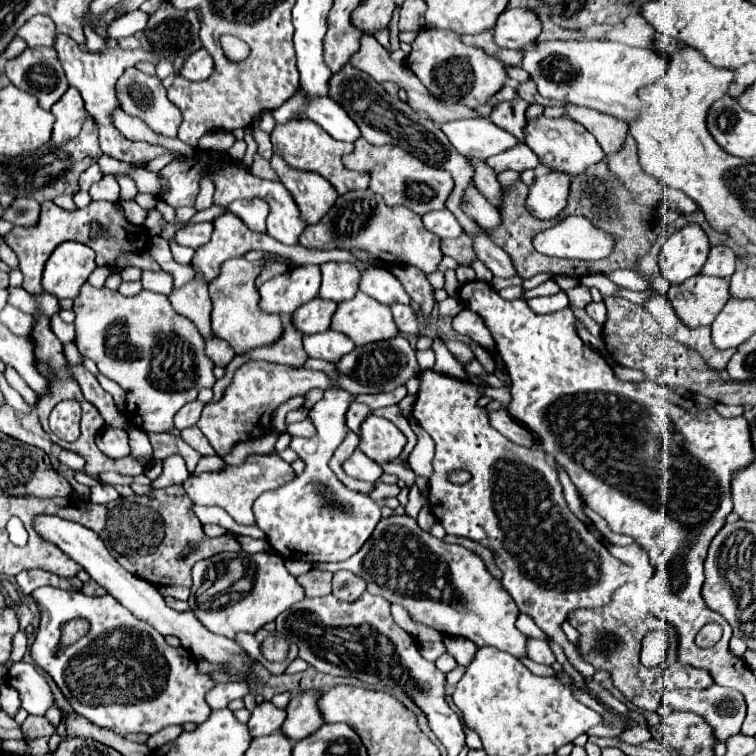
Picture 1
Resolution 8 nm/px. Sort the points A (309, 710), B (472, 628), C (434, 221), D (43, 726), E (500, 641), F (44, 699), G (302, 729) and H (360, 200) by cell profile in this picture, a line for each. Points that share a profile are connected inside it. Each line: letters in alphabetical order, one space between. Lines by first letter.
A G
B E
C
D
F
H

